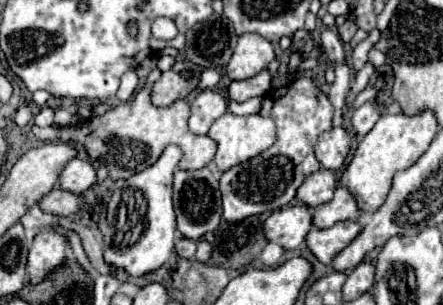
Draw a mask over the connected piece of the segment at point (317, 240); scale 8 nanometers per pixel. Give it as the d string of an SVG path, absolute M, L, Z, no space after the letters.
M340 221L328 229L312 229L306 237L312 253L326 265L334 261L334 257L344 251L362 231L358 221Z

